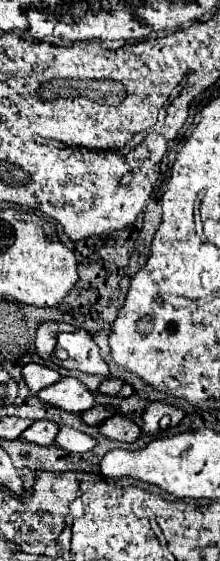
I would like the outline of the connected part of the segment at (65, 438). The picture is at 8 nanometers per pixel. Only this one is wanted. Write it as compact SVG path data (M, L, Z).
M62 426L54 444L60 446L62 450L66 450L66 452L88 452L96 446L96 438L92 438L86 432L80 432L76 428Z

